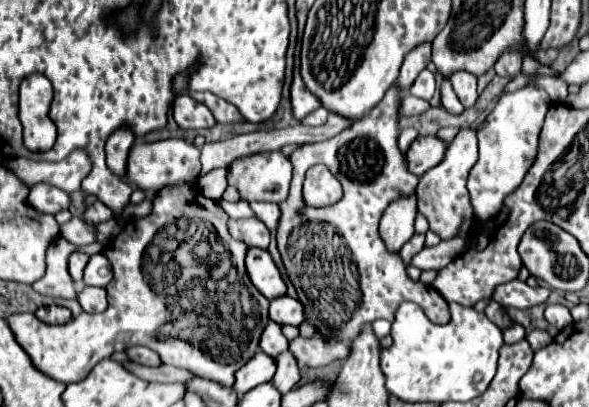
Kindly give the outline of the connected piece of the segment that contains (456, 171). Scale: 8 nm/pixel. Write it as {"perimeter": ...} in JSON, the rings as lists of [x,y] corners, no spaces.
{"perimeter":[[[461,128],[455,140],[447,146],[445,158],[431,170],[427,170],[419,178],[417,186],[417,210],[425,214],[429,220],[429,228],[437,232],[443,240],[457,236],[457,230],[465,218],[473,216],[473,208],[469,204],[469,192],[465,188],[465,180],[469,176],[469,168],[477,162],[477,130]]]}

